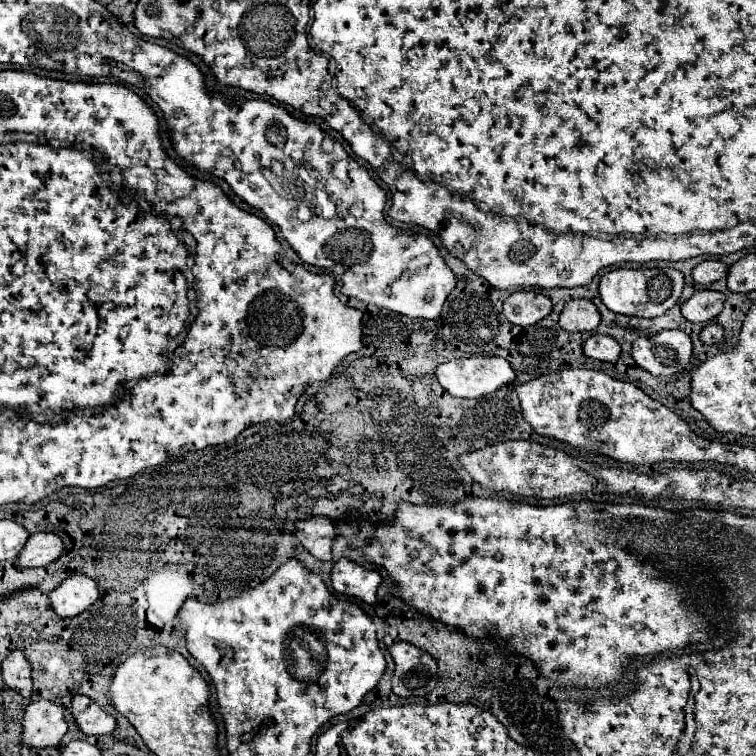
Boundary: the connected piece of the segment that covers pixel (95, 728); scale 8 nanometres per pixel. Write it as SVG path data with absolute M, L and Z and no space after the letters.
M74 696L72 698L72 712L74 712L74 720L80 726L80 730L88 736L102 736L102 734L110 734L116 728L116 720L114 716L106 714L94 700L90 700L88 696Z

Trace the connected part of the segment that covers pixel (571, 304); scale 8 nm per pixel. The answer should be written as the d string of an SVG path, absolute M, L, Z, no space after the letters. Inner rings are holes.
M568 300L560 312L560 326L568 332L594 330L600 324L600 312L590 300Z

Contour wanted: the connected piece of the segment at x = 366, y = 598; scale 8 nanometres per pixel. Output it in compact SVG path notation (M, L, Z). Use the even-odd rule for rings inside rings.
M342 558L332 568L332 586L336 592L360 598L366 604L376 604L376 590L382 582L382 576L374 570L366 570L364 566Z

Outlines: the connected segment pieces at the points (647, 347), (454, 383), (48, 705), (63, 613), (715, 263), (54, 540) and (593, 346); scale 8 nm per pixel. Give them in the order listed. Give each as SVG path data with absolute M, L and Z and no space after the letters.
M662 330L650 338L638 338L632 344L632 358L654 376L682 372L692 356L692 340L682 330Z
M456 358L436 368L440 386L452 396L480 398L504 384L514 382L516 374L504 358Z
M50 700L30 702L24 713L22 742L36 748L58 746L66 734L66 720L62 708Z
M72 574L48 596L54 612L60 618L74 618L76 614L92 606L100 598L100 592L92 578L84 574Z
M704 260L692 270L692 278L698 284L712 284L712 282L724 278L726 272L728 272L728 266L724 262L720 262L720 260Z
M38 532L32 534L22 548L18 562L24 568L38 568L38 566L48 566L54 560L60 558L64 550L64 542L58 534L54 532Z
M592 334L584 342L584 354L602 362L616 362L620 358L620 344L612 336Z

